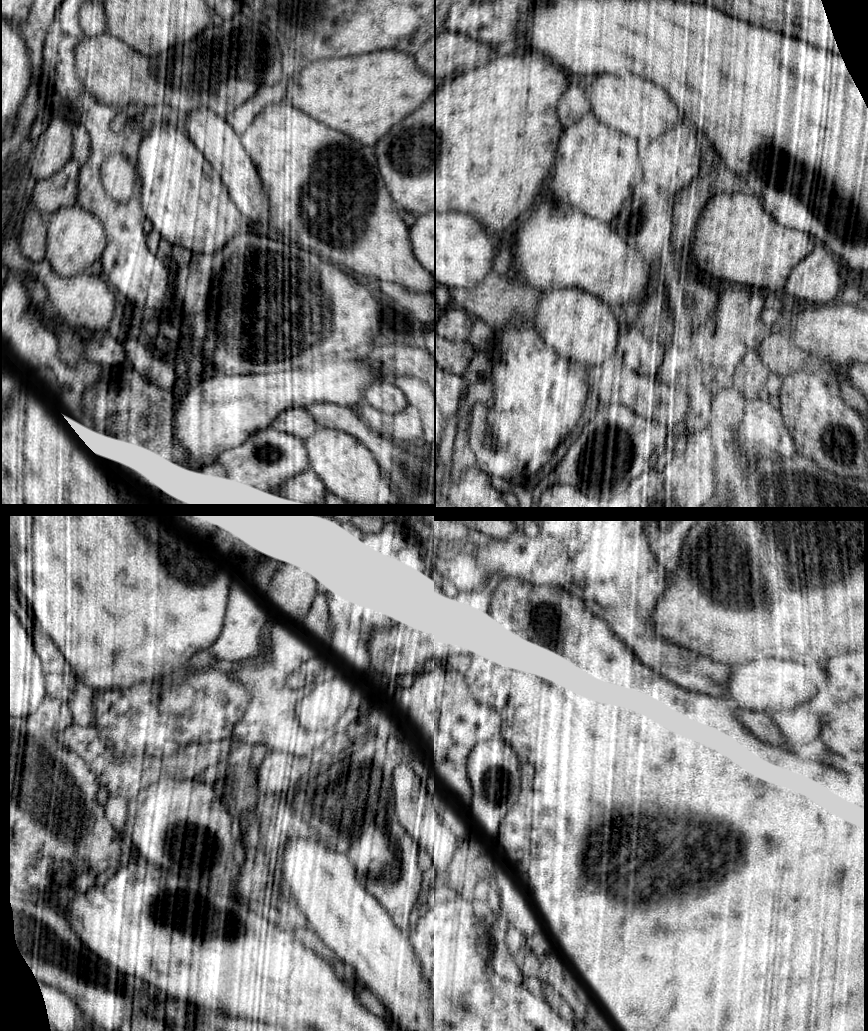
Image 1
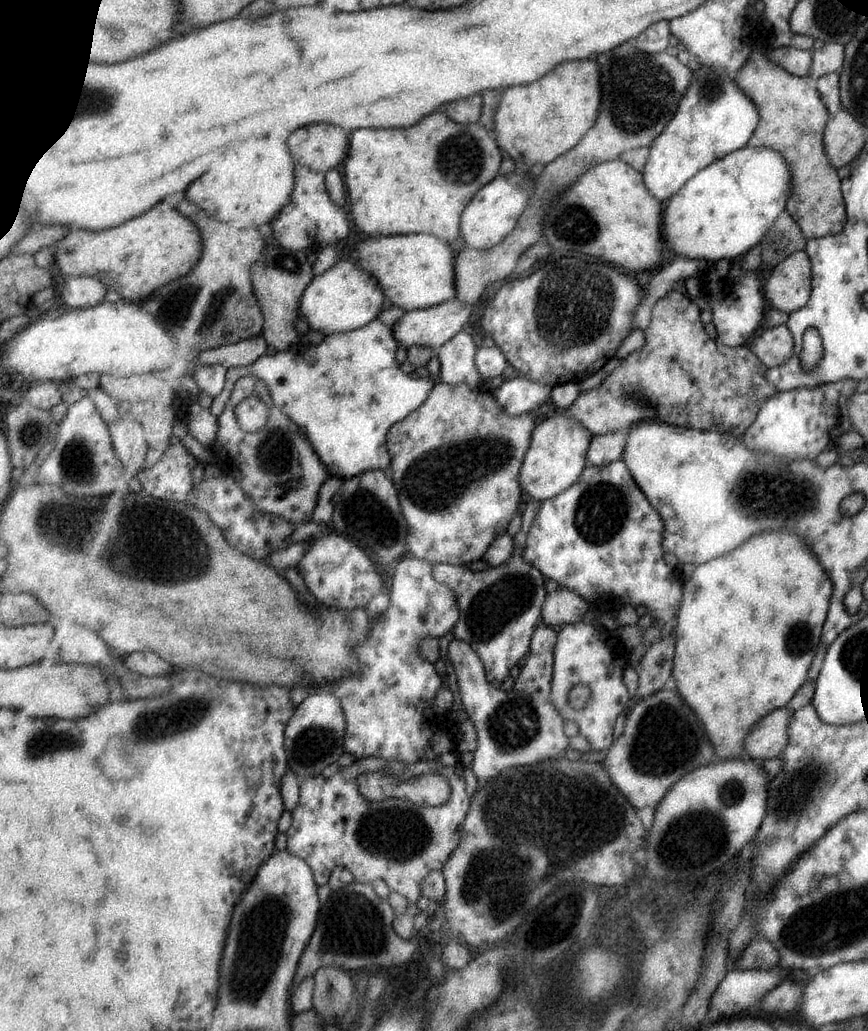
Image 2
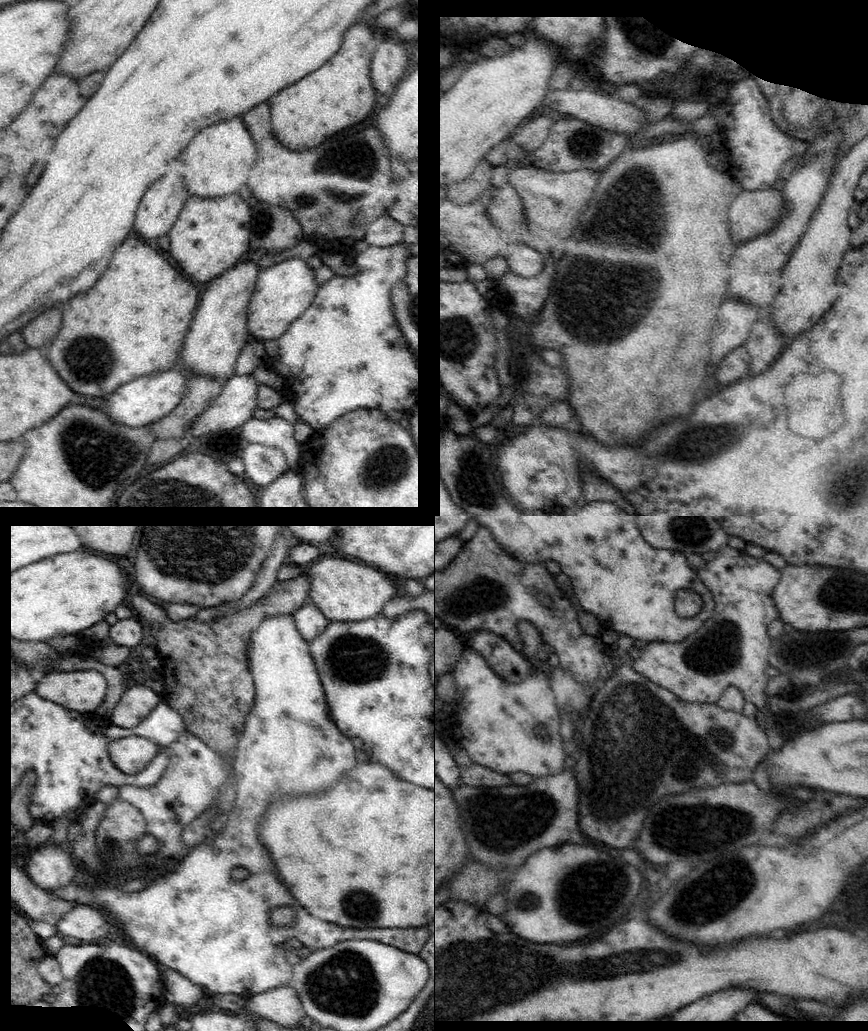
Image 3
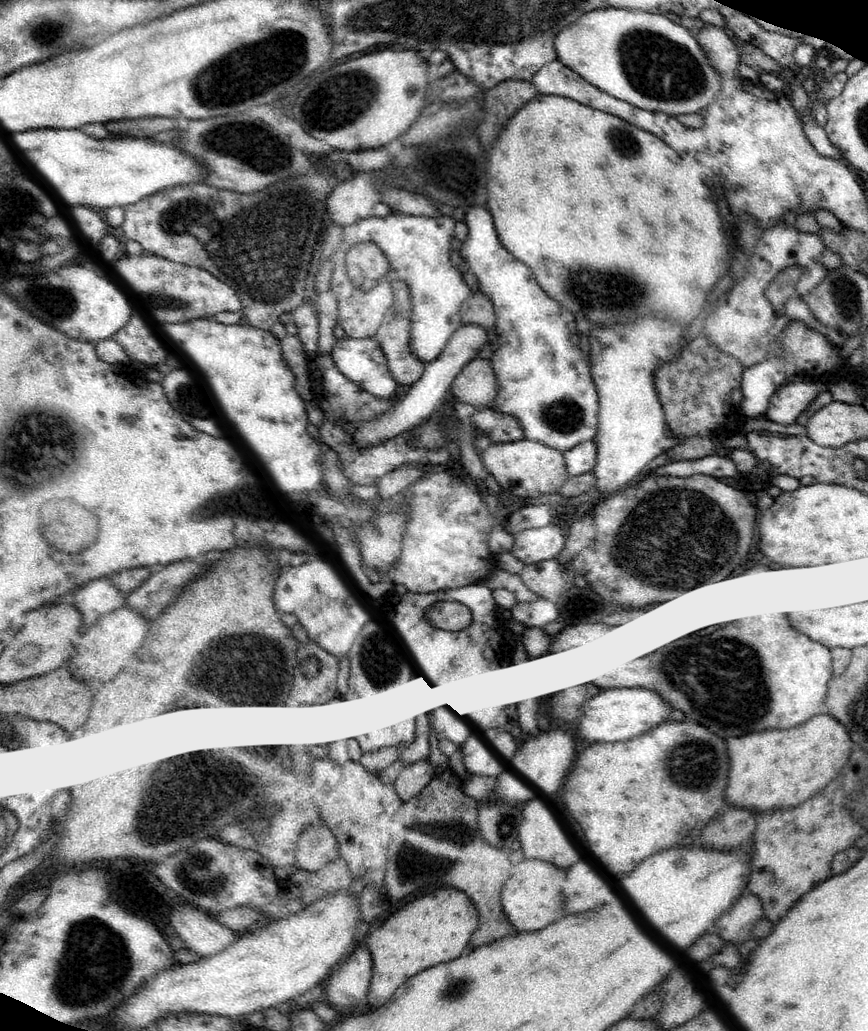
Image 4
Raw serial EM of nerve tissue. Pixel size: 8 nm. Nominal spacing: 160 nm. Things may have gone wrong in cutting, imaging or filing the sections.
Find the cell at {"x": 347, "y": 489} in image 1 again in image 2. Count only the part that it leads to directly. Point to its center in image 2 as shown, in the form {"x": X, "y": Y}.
{"x": 556, "y": 461}

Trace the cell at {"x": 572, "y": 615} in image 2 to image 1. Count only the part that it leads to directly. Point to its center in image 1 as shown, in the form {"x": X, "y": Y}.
{"x": 291, "y": 591}

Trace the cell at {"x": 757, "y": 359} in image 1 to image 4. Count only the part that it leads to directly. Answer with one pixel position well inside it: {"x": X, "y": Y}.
{"x": 317, "y": 847}

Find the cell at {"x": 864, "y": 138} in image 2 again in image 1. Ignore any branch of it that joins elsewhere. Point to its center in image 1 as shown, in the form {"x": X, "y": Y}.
{"x": 226, "y": 64}

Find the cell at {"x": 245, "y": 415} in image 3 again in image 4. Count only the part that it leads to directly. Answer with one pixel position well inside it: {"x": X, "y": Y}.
{"x": 758, "y": 672}

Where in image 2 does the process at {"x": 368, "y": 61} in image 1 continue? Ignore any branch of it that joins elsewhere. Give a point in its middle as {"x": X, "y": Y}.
{"x": 541, "y": 124}

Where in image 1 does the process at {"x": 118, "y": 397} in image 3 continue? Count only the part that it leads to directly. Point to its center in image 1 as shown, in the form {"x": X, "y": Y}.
{"x": 448, "y": 249}

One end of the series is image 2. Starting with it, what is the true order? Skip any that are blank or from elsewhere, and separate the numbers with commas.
2, 3, 4, 1

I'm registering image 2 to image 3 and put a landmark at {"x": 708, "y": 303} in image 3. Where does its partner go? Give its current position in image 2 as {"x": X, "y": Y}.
{"x": 100, "y": 622}

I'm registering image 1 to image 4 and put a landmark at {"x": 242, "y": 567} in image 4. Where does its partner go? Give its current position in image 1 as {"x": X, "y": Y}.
{"x": 637, "y": 638}

